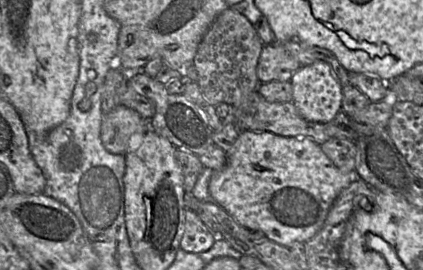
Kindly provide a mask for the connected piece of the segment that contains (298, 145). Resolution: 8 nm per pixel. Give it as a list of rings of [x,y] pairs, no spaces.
[[[243,130],[228,153],[226,165],[214,171],[209,194],[238,224],[261,231],[266,238],[284,247],[305,243],[322,227],[340,192],[356,179],[355,172],[342,172],[322,151],[321,146],[307,137],[285,137],[268,131]]]

